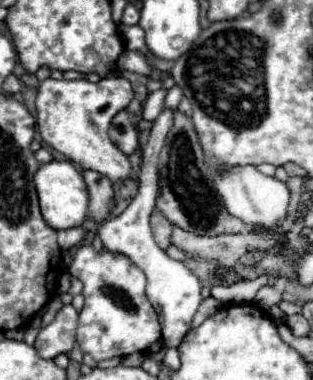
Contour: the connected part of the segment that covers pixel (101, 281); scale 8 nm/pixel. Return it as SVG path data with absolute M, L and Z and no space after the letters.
M81 246L73 256L69 272L83 282L81 294L85 296L85 306L77 324L77 342L83 352L101 362L135 352L145 354L161 340L159 316L145 296L145 274L127 256L107 250L97 254L93 246Z

